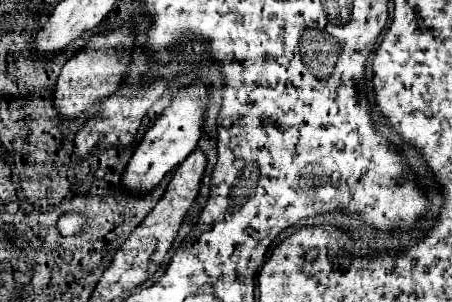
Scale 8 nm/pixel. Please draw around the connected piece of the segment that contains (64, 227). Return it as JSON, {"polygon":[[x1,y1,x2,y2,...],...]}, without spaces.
{"polygon":[[71,212,71,214,65,214,59,218,57,230,61,232,61,236,75,236,81,232,83,224,85,224,85,216,79,212]]}

